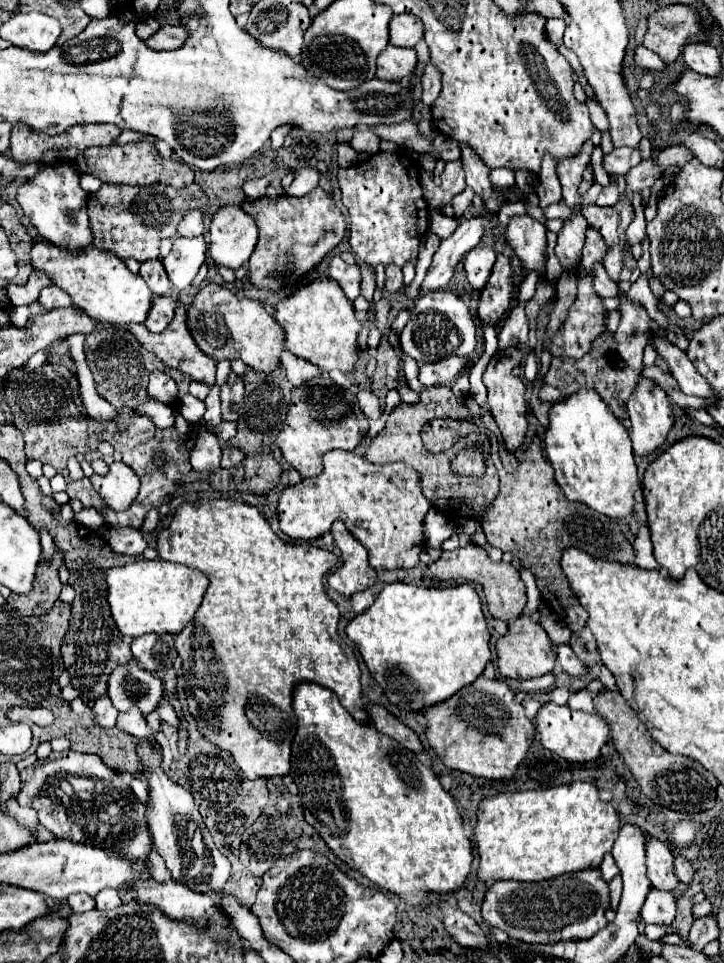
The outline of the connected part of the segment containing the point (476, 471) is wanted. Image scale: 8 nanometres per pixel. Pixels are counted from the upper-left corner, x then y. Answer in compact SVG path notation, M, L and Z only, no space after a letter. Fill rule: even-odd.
M479 444L467 446L459 454L455 454L453 460L451 460L451 468L453 468L455 474L483 476L485 474L485 458L483 458L481 446Z

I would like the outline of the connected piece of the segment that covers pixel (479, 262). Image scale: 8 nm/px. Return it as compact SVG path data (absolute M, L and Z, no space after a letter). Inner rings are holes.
M473 248L465 256L465 272L467 272L469 284L475 290L481 290L483 284L487 284L493 264L495 264L495 252L491 248Z

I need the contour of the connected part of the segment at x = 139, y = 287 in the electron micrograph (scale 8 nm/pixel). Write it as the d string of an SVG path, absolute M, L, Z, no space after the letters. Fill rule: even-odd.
M37 240L31 250L31 264L33 268L47 272L53 278L55 286L65 290L73 298L75 306L83 308L87 316L99 322L125 326L125 324L143 324L147 320L153 292L149 290L145 280L139 274L133 274L125 266L125 262L113 252L99 250L95 246L77 252L67 252L45 240Z

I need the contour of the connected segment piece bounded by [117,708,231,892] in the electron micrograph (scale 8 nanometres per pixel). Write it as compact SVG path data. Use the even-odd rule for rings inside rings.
M129 708L127 712L119 712L119 718L117 718L117 728L135 736L139 740L139 762L143 764L143 776L147 780L147 788L149 788L149 800L147 800L147 826L149 826L149 832L151 832L151 848L163 856L165 864L167 864L167 870L171 872L173 880L175 880L175 874L177 874L177 882L191 888L193 892L219 892L223 888L223 884L229 880L229 872L231 872L231 864L229 860L215 848L213 844L213 838L211 838L211 832L205 828L203 824L203 818L199 814L199 808L195 806L195 800L193 800L193 794L185 788L181 788L177 782L173 782L161 768L163 764L163 756L159 750L155 750L157 746L157 738L153 734L153 730L147 726L147 718L145 714L139 710L139 708Z

